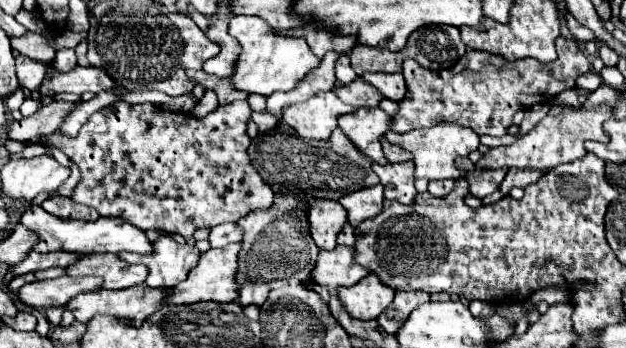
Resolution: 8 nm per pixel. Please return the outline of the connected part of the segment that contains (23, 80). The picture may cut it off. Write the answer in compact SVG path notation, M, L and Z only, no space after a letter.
M18 55L16 57L16 75L18 75L20 87L28 87L28 89L40 87L48 67L50 67L50 63L40 63L26 55Z

